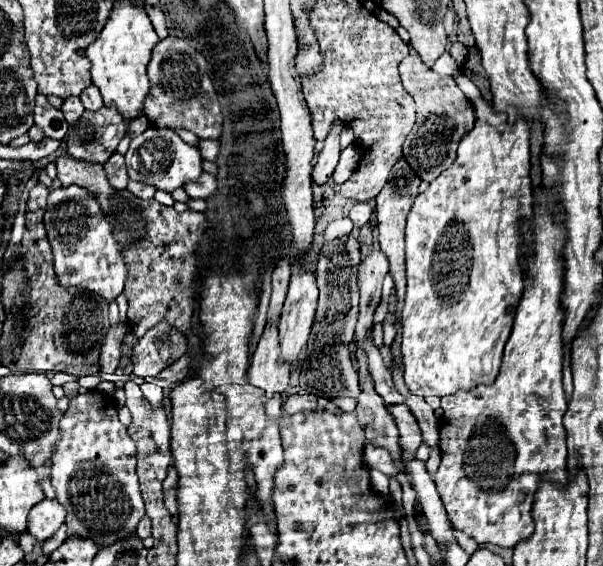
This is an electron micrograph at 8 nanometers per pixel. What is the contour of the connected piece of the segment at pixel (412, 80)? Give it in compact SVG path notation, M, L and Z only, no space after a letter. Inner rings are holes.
M409 54L399 64L399 72L401 72L405 90L413 96L417 104L417 122L403 144L403 154L405 154L407 164L413 168L413 172L421 180L431 182L443 170L447 170L457 158L457 146L465 138L465 134L473 128L473 122L475 122L473 106L463 96L463 92L459 90L459 86L455 84L451 76L445 76L445 78L437 76L433 70L429 70L421 62L417 54Z

